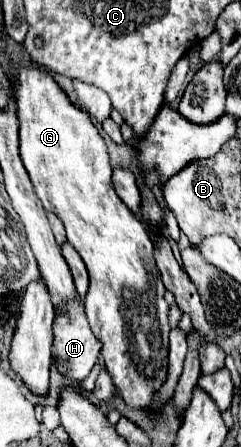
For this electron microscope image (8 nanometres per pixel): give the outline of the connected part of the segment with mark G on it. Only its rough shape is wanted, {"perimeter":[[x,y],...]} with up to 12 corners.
{"perimeter":[[24,57],[20,157],[86,263],[88,323],[120,397],[168,369],[152,239],[106,143]]}

